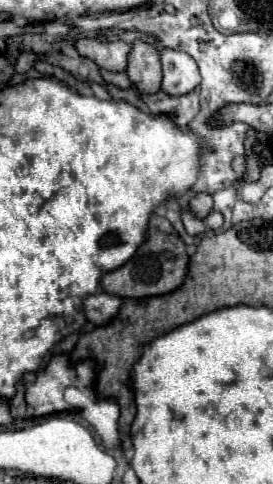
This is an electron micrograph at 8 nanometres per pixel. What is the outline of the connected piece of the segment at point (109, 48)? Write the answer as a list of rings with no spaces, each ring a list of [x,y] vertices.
[[[93,38],[77,40],[75,48],[81,56],[93,60],[99,68],[109,72],[123,72],[127,68],[127,54],[131,52],[127,42],[99,42]]]

